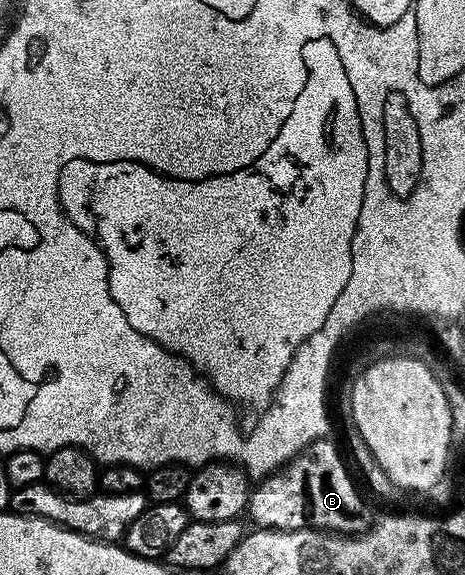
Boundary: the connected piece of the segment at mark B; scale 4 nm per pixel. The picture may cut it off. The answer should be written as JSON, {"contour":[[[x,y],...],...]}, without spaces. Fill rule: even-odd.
{"contour":[[[320,440],[309,444],[280,470],[274,470],[266,478],[256,481],[245,514],[255,521],[254,525],[260,530],[309,530],[314,527],[317,530],[350,534],[366,531],[369,526],[367,506],[363,503],[363,498],[359,495],[359,490],[355,487],[355,482],[351,479],[338,448],[331,443],[331,440]]]}

